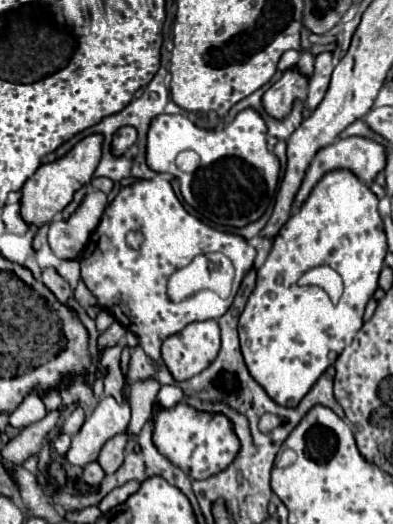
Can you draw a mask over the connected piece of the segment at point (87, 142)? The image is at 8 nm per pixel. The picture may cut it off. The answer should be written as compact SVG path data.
M93 133L83 137L69 153L65 153L61 159L55 159L53 163L45 163L37 169L37 173L33 173L33 177L29 177L29 181L25 181L23 189L21 189L21 215L27 223L33 225L43 225L43 223L51 223L55 219L55 215L59 211L63 211L67 207L67 203L73 199L73 193L91 181L93 171L101 159L101 145L103 145L103 135Z

